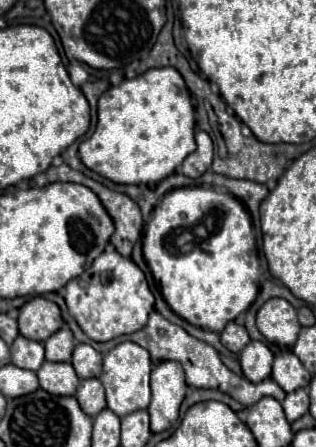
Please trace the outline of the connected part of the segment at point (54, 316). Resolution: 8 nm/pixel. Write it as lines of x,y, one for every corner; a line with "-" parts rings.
35,297
27,301
19,309
19,333
33,341
45,341
49,335
53,335
63,325
61,309
57,303

